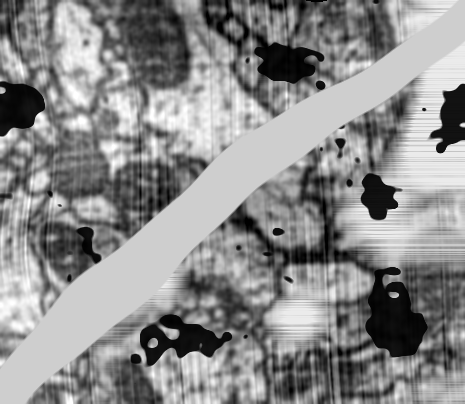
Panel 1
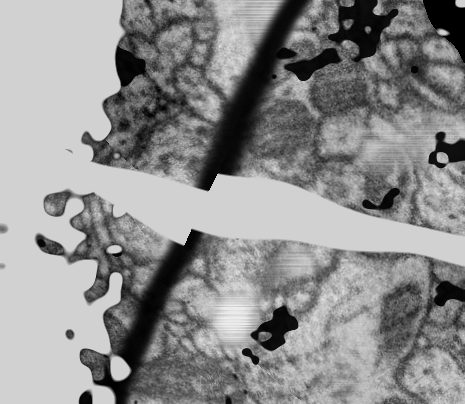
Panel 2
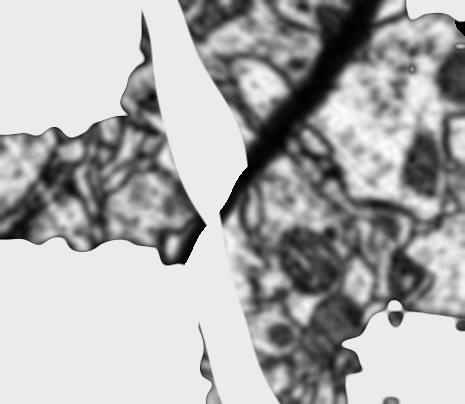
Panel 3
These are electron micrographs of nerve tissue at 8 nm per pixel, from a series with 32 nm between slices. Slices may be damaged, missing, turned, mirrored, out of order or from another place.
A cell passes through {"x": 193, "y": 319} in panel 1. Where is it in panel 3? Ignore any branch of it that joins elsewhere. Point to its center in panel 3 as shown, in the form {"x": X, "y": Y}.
{"x": 310, "y": 142}

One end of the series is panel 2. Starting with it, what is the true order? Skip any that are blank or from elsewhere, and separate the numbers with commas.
2, 3, 1

